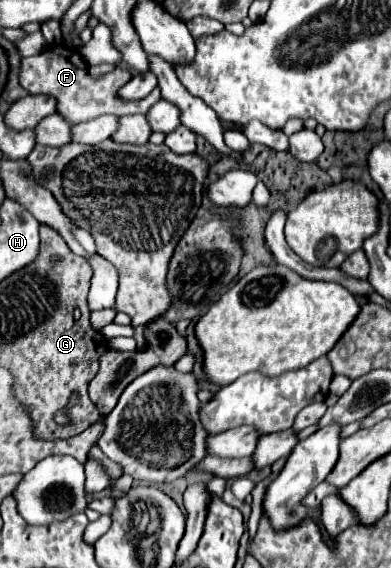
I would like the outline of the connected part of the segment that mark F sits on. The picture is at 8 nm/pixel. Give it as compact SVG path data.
M64 43L50 45L50 49L44 49L40 55L22 59L22 71L20 71L20 85L32 93L32 95L50 95L56 99L56 113L70 121L70 125L88 121L92 117L98 117L102 113L114 113L114 115L132 115L132 113L146 113L156 101L160 101L160 87L156 87L148 97L134 101L134 103L122 103L116 97L116 89L124 85L130 77L126 69L116 67L112 73L104 77L90 77L86 63L80 59L80 53L76 49L68 49Z

